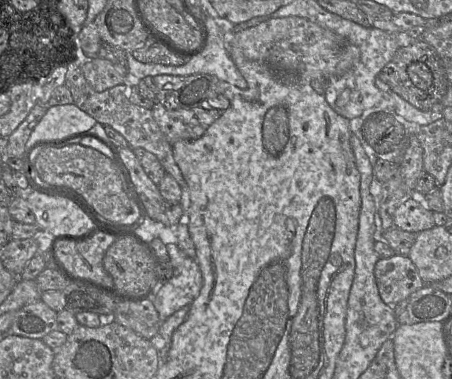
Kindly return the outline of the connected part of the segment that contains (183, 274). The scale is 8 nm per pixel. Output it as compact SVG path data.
M174 243L167 244L166 249L173 266L173 276L162 285L152 302L161 323L184 306L190 305L203 285L196 258L185 255Z

